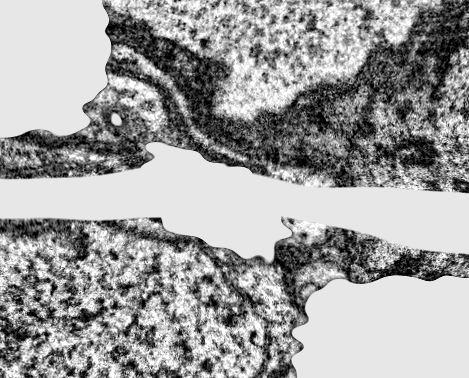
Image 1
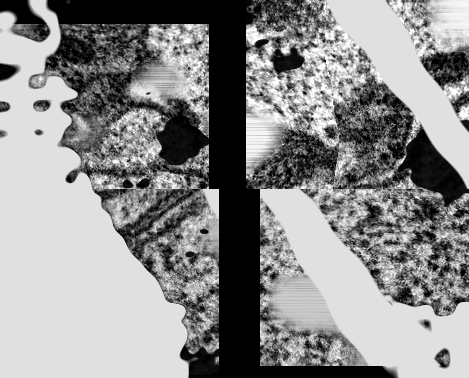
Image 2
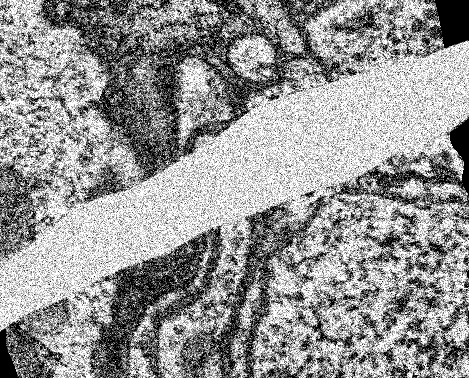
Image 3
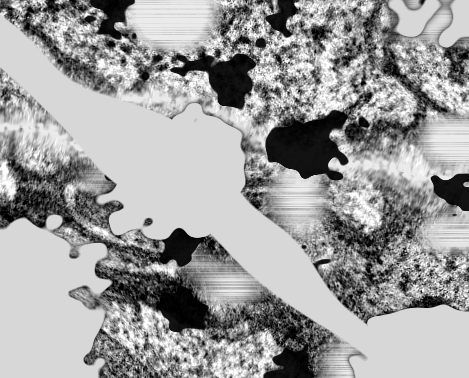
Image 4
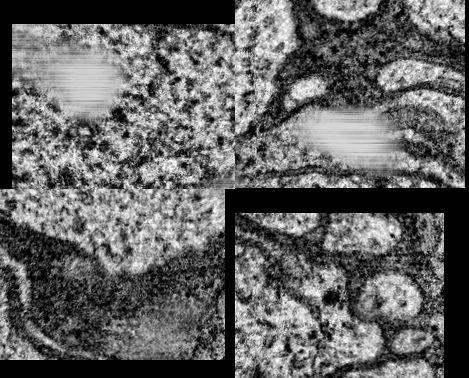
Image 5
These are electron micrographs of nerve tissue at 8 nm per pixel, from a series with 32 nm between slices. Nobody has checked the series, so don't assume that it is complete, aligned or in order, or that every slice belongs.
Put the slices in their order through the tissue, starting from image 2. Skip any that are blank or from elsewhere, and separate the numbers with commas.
2, 4, 5, 3, 1

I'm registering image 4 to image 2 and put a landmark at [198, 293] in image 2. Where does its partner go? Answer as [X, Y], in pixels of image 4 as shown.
[267, 68]

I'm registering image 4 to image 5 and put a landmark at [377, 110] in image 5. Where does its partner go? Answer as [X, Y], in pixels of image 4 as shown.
[68, 201]

